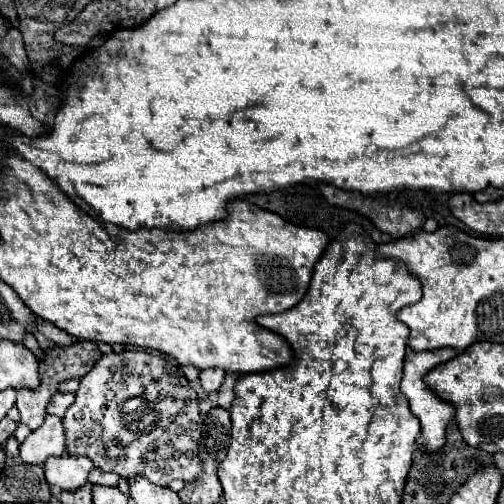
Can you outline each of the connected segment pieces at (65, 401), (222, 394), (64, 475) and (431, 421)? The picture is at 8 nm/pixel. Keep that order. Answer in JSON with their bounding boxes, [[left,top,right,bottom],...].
[[47,392,75,418],[217,374,239,408],[43,454,93,490],[401,348,457,450]]

